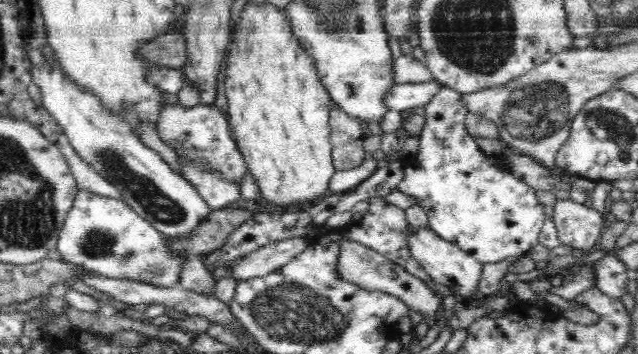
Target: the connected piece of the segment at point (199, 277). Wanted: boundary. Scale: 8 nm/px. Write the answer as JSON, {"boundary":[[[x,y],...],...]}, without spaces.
{"boundary":[[[194,256],[184,267],[181,281],[179,282],[186,290],[217,299],[216,296],[216,278],[207,267],[206,256]]]}

